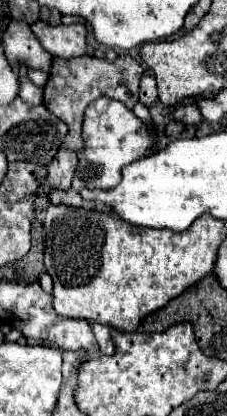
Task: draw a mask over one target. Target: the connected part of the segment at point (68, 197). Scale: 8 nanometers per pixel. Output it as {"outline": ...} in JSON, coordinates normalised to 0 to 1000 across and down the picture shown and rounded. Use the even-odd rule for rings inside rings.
{"outline":[[[445,233],[410,243],[383,267],[374,267],[374,291],[366,291],[366,363],[348,363],[348,397],[322,425],[322,450],[313,459],[251,459],[233,474],[251,474],[233,488],[286,488],[286,493],[330,493],[366,502],[419,502],[427,493],[401,483],[366,483],[339,464],[348,450],[383,454],[498,454],[533,435],[533,406],[639,373],[665,373],[683,363],[683,334],[692,315],[674,291],[630,296],[568,257],[551,257],[533,243]]]}

